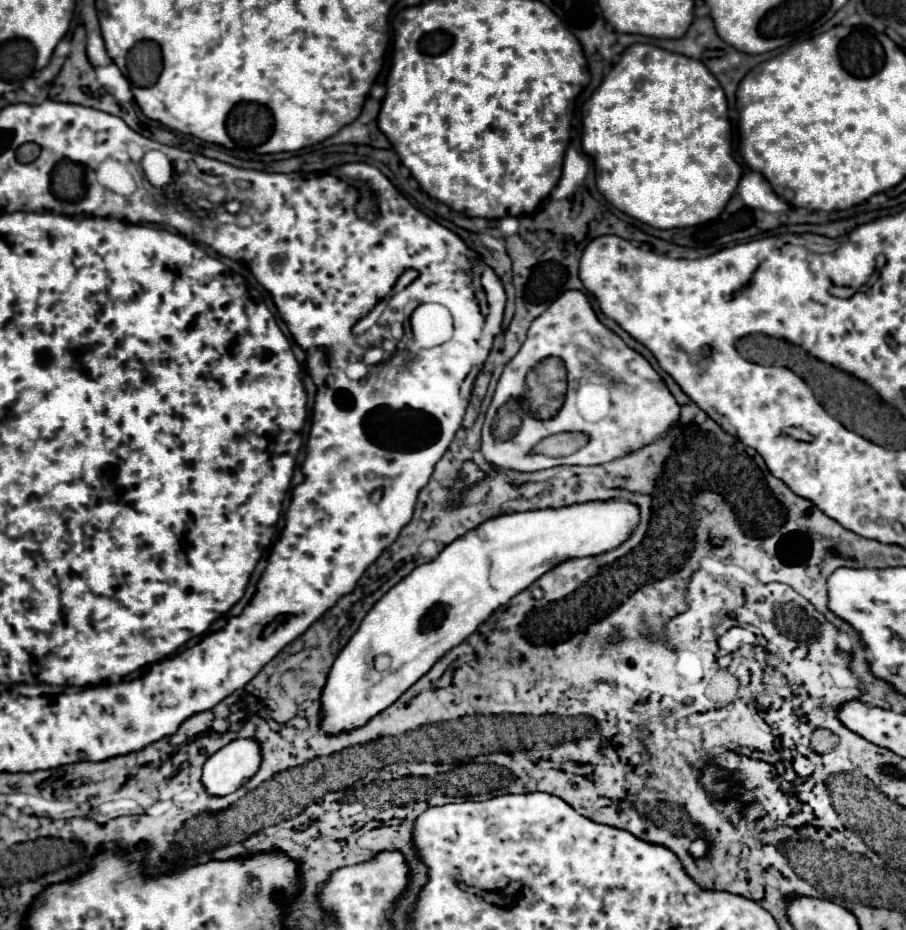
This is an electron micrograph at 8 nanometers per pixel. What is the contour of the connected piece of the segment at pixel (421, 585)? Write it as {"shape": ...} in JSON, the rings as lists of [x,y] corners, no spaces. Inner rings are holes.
{"shape":[[[595,500],[583,504],[569,504],[563,508],[545,508],[529,512],[513,512],[505,516],[495,516],[485,524],[473,528],[465,536],[457,538],[453,544],[445,546],[439,556],[431,562],[417,566],[407,578],[395,584],[363,618],[359,630],[351,636],[347,646],[339,652],[327,684],[323,688],[323,730],[327,734],[339,734],[363,726],[369,718],[377,716],[381,710],[391,706],[407,688],[411,688],[421,676],[433,668],[451,648],[467,640],[479,624],[483,624],[499,606],[507,604],[513,596],[527,590],[545,572],[553,570],[569,558],[599,556],[619,548],[633,528],[639,524],[639,506],[627,500]],[[387,654],[391,664],[385,670],[375,668],[375,658]]]}

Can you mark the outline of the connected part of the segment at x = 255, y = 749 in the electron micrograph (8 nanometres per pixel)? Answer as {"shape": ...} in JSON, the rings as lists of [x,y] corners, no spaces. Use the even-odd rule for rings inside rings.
{"shape":[[[233,740],[217,750],[203,766],[203,784],[213,796],[225,796],[243,786],[261,766],[261,744],[257,740]]]}

